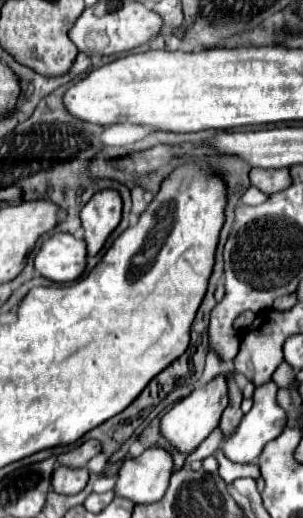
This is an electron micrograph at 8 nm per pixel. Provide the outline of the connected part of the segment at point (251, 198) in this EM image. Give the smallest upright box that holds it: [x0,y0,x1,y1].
[241,186,267,206]

